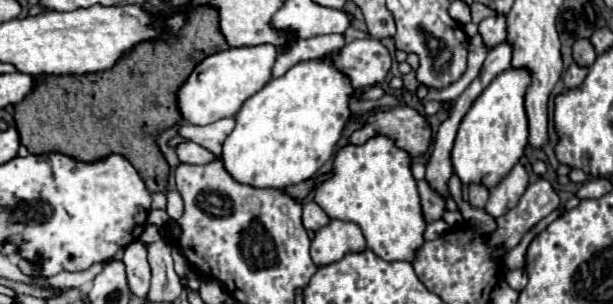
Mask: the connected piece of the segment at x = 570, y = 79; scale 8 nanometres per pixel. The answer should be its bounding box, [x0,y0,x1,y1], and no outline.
[564,62,588,88]

